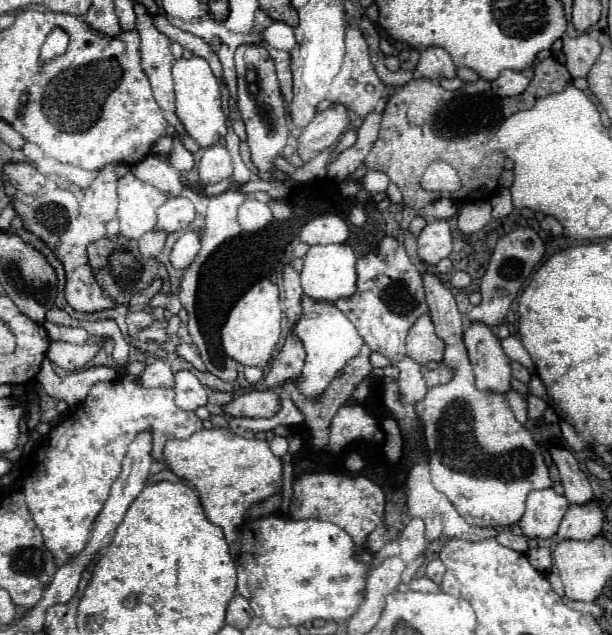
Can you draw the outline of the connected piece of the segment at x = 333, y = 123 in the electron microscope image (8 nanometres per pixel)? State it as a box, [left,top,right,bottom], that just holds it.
[298,105,348,161]

